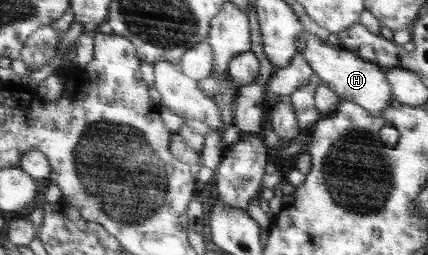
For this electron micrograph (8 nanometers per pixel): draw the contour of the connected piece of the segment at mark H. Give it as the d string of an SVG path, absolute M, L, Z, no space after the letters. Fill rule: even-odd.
M304 30L298 34L296 41L298 55L307 61L311 71L319 76L323 84L332 88L343 100L359 104L360 107L369 111L370 115L380 115L395 102L385 70L376 62L363 60L358 52L342 47L331 48L319 37Z

